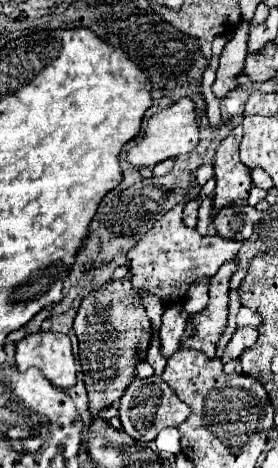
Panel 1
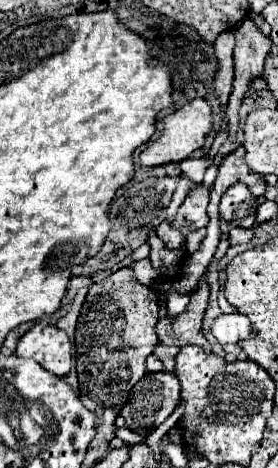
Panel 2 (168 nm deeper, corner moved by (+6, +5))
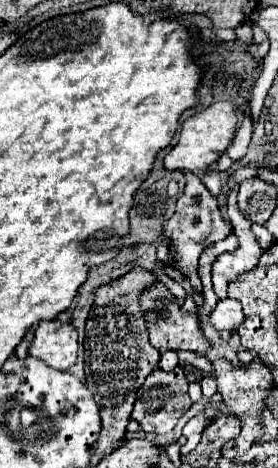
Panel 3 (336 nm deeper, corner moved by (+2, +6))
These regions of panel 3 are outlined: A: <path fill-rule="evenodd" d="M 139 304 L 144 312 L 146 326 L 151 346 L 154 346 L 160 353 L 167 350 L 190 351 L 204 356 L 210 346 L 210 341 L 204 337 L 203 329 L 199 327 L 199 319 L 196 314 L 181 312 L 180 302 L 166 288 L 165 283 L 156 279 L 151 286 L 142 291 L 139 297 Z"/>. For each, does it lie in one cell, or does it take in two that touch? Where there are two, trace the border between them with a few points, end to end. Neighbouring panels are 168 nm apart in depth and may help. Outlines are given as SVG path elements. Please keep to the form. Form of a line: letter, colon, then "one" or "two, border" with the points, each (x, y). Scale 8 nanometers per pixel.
A: one

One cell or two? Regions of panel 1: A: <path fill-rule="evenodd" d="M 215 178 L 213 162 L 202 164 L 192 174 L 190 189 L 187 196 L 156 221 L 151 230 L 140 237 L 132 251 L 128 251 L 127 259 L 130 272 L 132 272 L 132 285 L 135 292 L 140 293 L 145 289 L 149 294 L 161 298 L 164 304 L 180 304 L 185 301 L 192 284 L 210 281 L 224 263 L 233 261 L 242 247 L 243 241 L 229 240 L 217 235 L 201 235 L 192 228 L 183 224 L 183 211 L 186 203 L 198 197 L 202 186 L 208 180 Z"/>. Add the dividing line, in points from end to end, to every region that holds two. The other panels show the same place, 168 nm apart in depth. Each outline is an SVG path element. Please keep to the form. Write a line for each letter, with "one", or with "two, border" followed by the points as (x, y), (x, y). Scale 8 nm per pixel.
A: one

